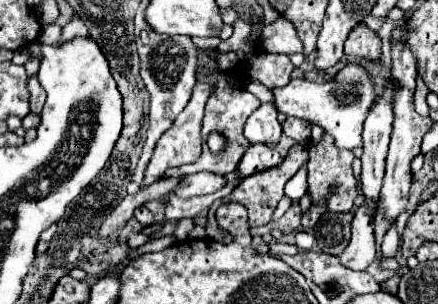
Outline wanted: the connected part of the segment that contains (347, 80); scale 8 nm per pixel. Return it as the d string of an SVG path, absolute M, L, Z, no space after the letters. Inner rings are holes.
M345 63L331 79L325 83L313 83L307 79L291 79L285 87L273 89L277 111L301 117L309 123L319 125L327 135L335 139L335 147L339 149L357 149L363 147L363 121L375 105L375 85L367 69L359 63Z

